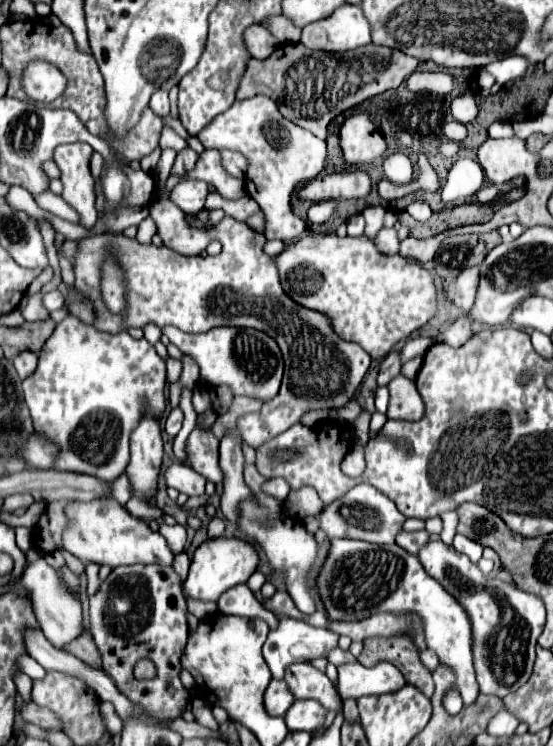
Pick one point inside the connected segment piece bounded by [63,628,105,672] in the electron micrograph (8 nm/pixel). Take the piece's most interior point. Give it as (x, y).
(84, 647)

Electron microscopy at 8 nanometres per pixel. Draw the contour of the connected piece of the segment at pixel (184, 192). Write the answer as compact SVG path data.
M183 180L171 190L171 200L185 214L197 214L197 212L203 210L207 194L209 194L207 182L203 182L203 180Z

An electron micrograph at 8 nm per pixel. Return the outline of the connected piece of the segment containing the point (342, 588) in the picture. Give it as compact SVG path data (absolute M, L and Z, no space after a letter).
M331 540L329 558L319 576L319 592L323 604L329 612L331 620L361 620L369 614L389 610L395 614L417 612L425 622L425 638L427 646L435 652L441 652L443 658L451 658L451 666L463 666L463 670L471 670L471 678L475 676L473 668L473 628L467 610L451 596L435 578L431 578L419 558L409 554L397 544L371 544L363 540Z

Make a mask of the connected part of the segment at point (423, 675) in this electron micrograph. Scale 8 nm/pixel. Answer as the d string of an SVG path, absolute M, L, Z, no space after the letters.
M395 634L391 638L367 638L359 662L363 666L375 666L377 662L391 662L403 674L407 684L419 688L427 698L433 696L435 684L431 670L421 662L419 648L411 634Z

